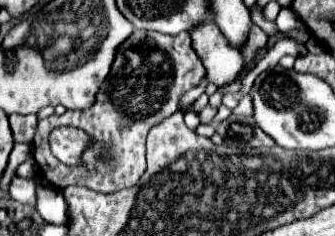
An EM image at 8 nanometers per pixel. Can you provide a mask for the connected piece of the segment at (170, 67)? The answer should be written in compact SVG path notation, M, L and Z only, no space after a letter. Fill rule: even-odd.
M135 30L119 48L117 48L117 54L115 54L115 60L113 60L113 66L111 66L111 72L107 76L107 80L103 82L103 88L99 88L99 96L95 100L95 104L91 104L91 108L85 108L81 112L73 110L73 112L65 112L63 116L49 116L45 120L39 120L39 126L37 126L37 134L35 134L35 140L33 140L33 146L35 146L35 160L39 160L41 164L41 158L45 160L47 164L47 172L43 172L45 180L53 186L59 186L59 190L67 188L67 186L75 186L75 184L81 184L83 180L83 186L91 188L91 190L97 190L97 192L115 192L115 190L121 190L121 188L129 188L133 184L139 182L139 178L143 176L145 172L145 136L147 132L163 122L167 116L171 116L175 110L179 110L179 100L185 92L189 92L191 88L195 88L201 78L205 76L205 68L203 68L203 62L201 58L197 56L197 52L193 50L191 46L191 40L189 40L189 34L187 32L181 32L177 36L167 36L167 34L159 34L159 32L143 32L143 30ZM57 126L77 126L77 128L87 128L87 134L93 136L95 144L97 146L105 146L107 142L111 142L115 148L119 148L119 156L115 164L111 166L105 166L103 170L103 164L97 162L97 164L91 164L91 160L87 158L87 162L83 166L65 166L61 164L55 156L51 156L51 150L49 150L49 134L51 130L55 130Z

